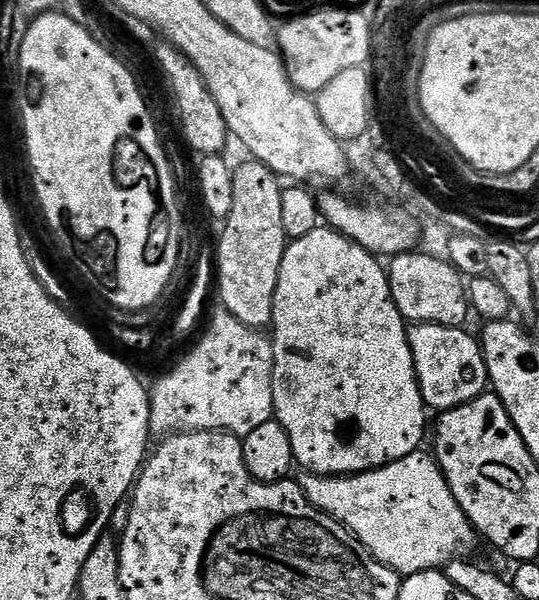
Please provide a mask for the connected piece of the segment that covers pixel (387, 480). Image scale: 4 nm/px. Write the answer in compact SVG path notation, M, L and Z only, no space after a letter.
M420 448L404 456L404 460L396 460L375 470L365 470L362 474L327 476L306 472L301 476L300 485L306 499L320 512L332 515L362 541L364 548L368 548L376 560L391 566L400 576L445 568L449 562L470 556L474 545L480 542L468 516L458 507L456 496L452 496L446 477L438 466L438 459L433 453L426 451L425 454L425 449Z

